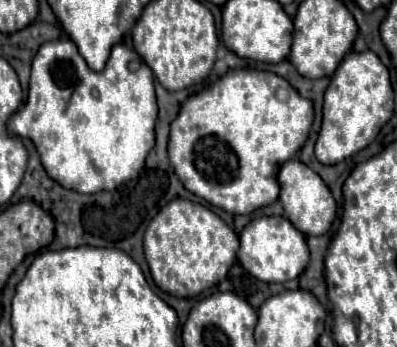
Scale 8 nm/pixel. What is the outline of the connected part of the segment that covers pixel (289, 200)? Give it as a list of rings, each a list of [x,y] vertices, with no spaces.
[[[290,159],[282,163],[278,173],[278,183],[280,183],[280,203],[284,207],[284,215],[292,221],[292,225],[298,231],[302,231],[304,235],[322,235],[330,229],[336,215],[336,201],[318,173],[314,173],[300,159]]]

